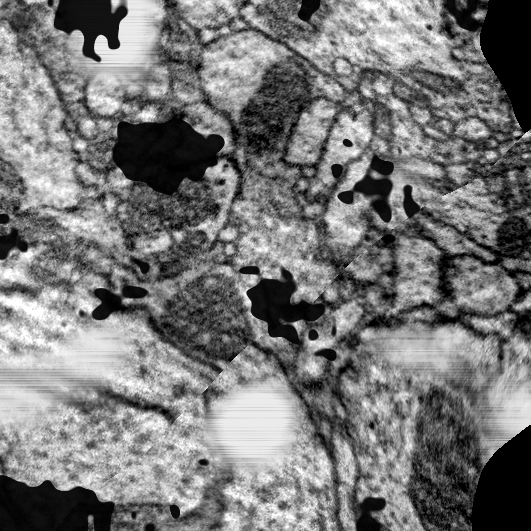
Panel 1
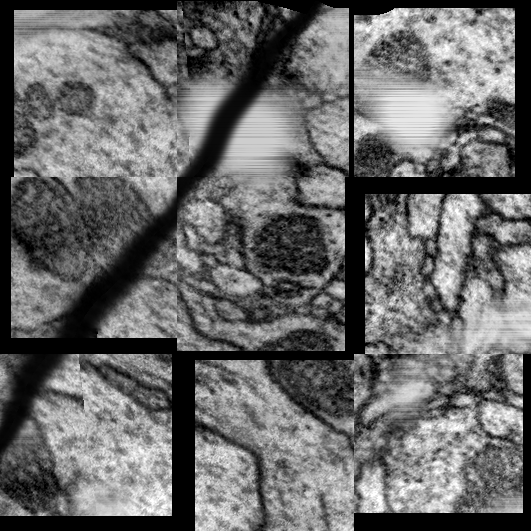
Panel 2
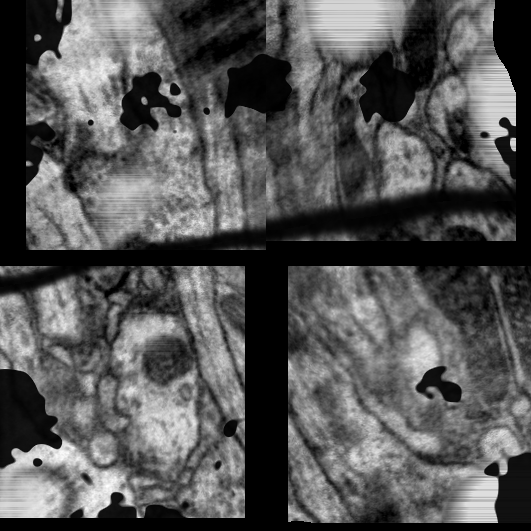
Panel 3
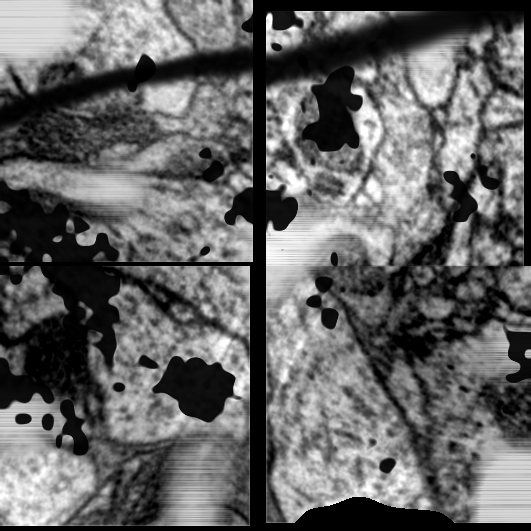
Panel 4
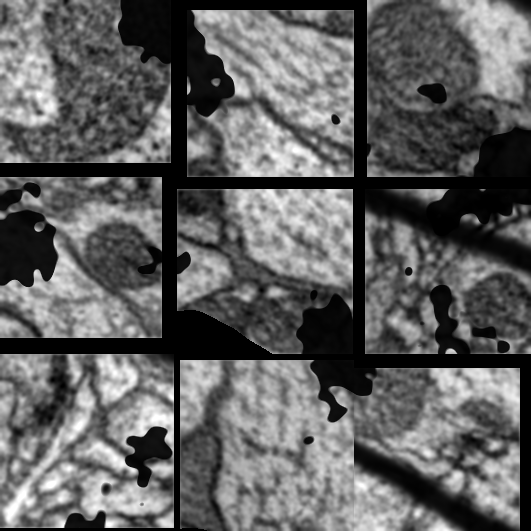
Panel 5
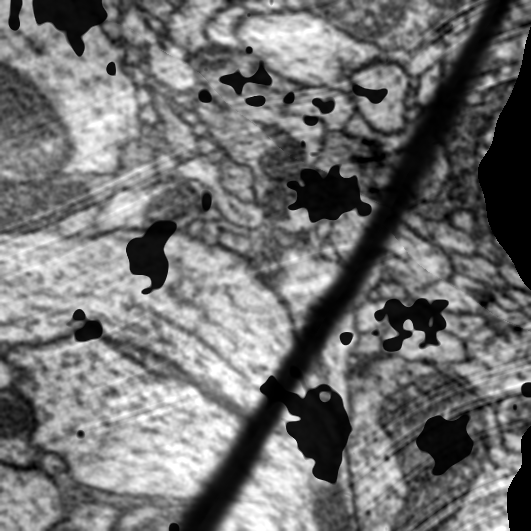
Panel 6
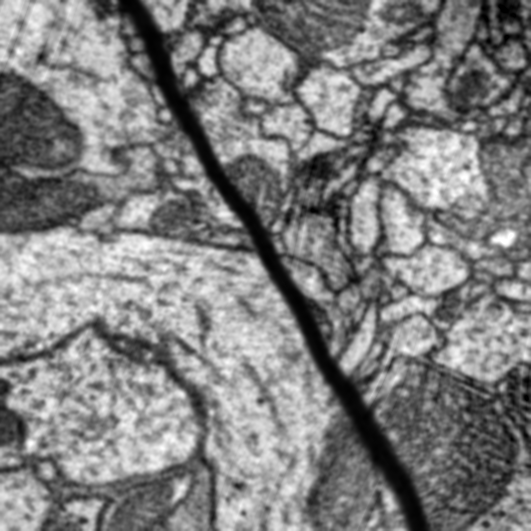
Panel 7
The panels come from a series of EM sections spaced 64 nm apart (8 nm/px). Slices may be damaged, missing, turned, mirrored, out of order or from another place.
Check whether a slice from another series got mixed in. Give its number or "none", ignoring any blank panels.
3

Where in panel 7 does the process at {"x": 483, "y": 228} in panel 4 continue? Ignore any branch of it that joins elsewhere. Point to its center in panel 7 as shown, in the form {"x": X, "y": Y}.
{"x": 404, "y": 231}

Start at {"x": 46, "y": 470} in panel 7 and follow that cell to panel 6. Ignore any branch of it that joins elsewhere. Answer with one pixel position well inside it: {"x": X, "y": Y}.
{"x": 50, "y": 463}

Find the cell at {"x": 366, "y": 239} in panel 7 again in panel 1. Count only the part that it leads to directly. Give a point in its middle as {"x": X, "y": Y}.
{"x": 351, "y": 134}

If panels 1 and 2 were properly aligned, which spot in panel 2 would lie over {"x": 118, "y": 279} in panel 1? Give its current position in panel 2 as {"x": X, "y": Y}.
{"x": 195, "y": 313}

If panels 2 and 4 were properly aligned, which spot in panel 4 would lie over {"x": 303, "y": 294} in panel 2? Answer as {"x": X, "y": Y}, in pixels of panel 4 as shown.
{"x": 346, "y": 196}

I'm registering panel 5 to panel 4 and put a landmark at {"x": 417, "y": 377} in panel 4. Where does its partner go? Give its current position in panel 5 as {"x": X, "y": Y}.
{"x": 3, "y": 8}

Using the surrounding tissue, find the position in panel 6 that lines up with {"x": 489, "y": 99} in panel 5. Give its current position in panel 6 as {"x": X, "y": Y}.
{"x": 91, "y": 176}

